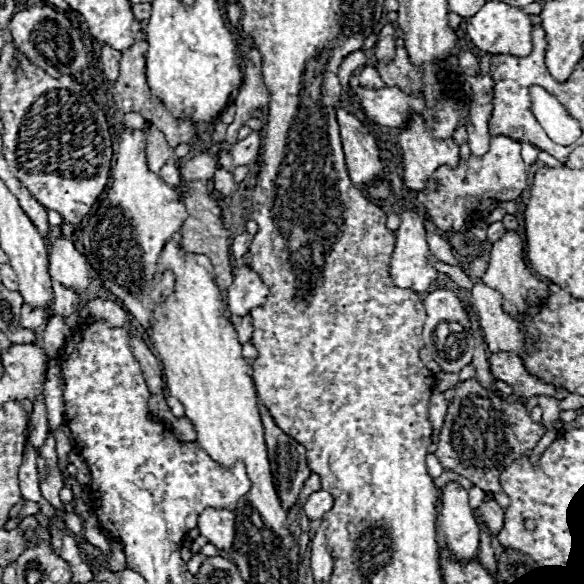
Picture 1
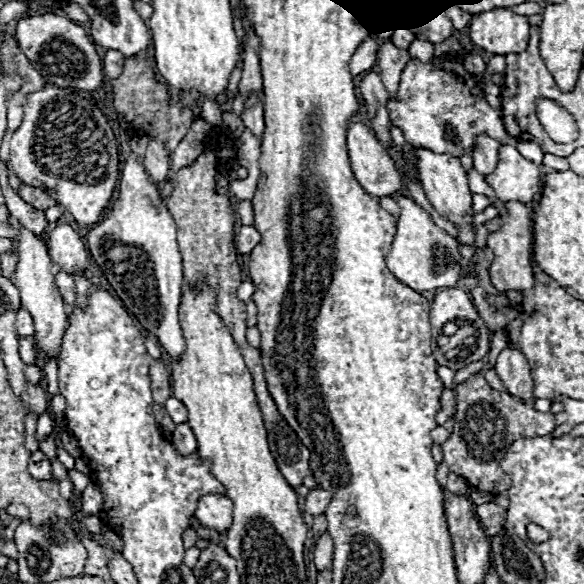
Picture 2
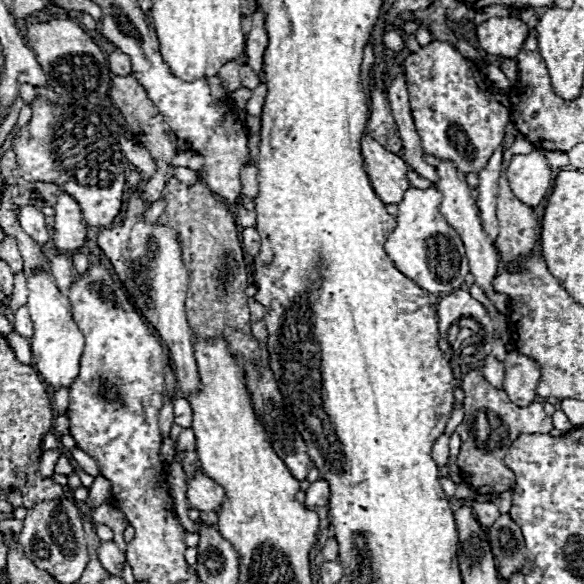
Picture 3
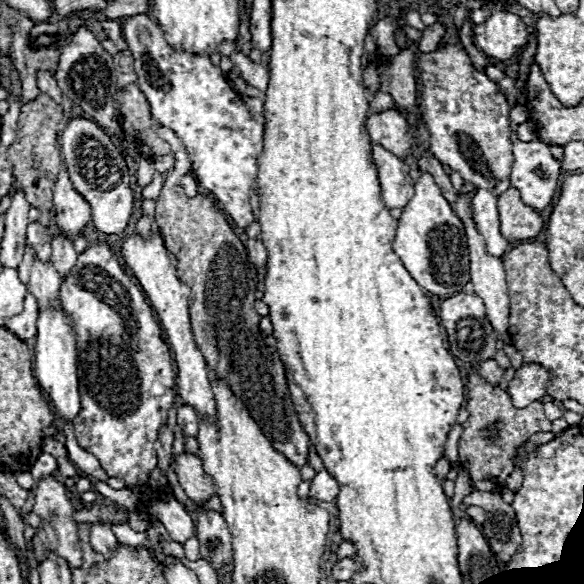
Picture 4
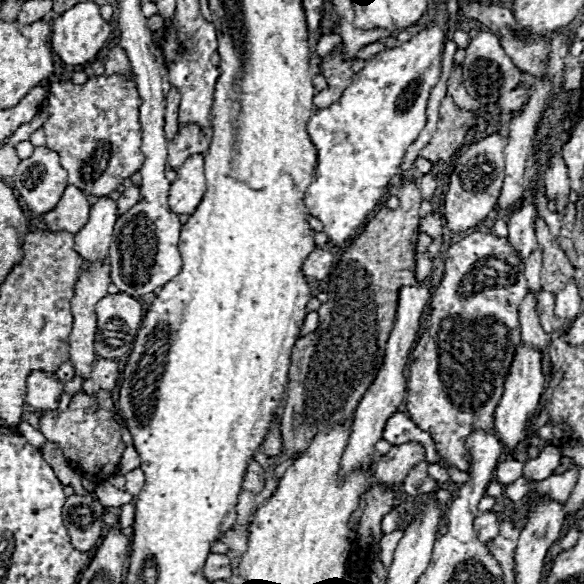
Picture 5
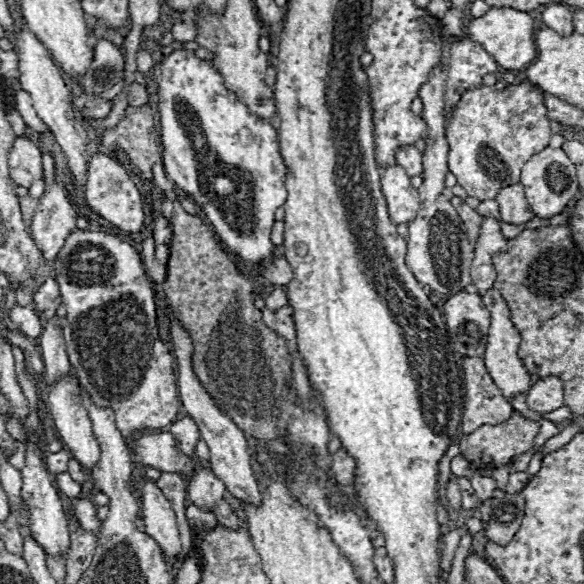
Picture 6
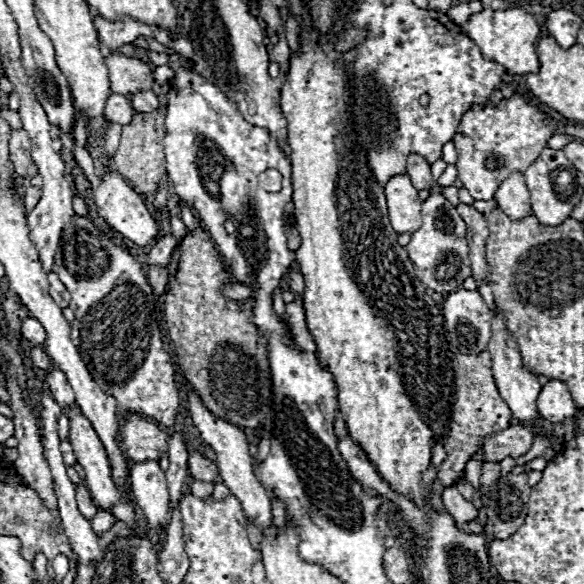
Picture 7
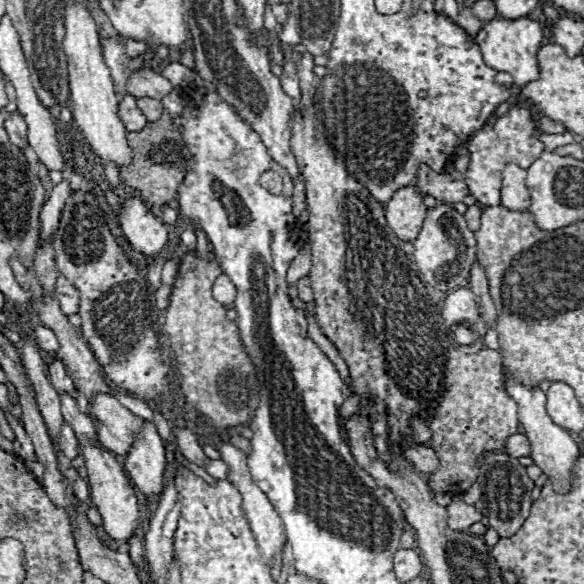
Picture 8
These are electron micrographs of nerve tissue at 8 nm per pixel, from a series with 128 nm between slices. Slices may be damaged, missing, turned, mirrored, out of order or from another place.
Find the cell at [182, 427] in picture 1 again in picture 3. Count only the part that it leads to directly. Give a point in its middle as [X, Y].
[186, 442]

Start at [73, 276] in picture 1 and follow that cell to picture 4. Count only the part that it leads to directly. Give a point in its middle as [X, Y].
[71, 211]

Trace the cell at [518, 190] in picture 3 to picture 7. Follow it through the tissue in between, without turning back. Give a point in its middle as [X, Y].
[556, 185]

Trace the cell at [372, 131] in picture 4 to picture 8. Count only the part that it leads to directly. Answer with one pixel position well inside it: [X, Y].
[445, 188]

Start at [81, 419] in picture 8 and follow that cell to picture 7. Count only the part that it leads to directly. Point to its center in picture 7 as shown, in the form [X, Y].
[61, 391]

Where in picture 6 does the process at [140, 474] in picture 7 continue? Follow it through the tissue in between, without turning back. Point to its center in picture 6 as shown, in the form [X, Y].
[160, 517]

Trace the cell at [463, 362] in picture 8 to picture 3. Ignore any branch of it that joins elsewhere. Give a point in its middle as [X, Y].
[493, 371]

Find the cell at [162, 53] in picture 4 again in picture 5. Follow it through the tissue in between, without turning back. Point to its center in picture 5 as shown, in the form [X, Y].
[359, 141]

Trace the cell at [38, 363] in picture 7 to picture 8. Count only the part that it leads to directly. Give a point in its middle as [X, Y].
[56, 372]

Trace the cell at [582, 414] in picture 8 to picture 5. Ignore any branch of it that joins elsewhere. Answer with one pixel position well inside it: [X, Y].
[43, 391]

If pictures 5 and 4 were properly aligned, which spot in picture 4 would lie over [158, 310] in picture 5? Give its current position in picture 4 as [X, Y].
[425, 310]

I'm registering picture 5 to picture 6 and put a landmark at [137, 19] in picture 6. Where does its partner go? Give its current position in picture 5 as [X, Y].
[446, 19]

